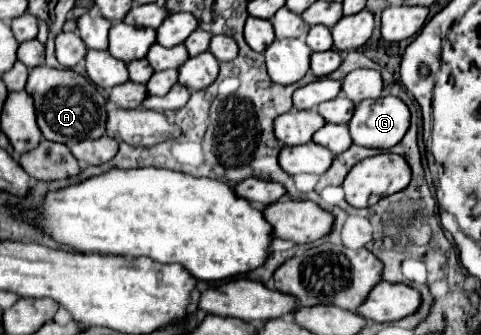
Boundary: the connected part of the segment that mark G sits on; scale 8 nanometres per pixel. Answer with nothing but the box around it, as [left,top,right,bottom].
[348,96,410,150]

